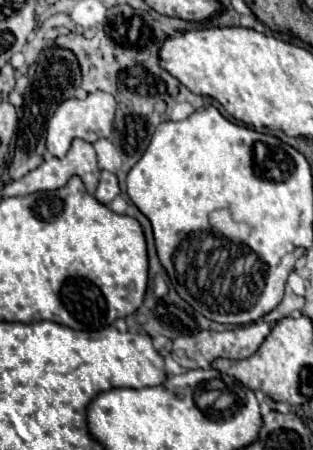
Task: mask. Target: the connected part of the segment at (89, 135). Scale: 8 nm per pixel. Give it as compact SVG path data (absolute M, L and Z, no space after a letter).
M92 92L84 100L80 98L70 98L60 102L56 112L52 114L48 122L48 136L46 136L46 148L56 156L64 158L70 142L74 138L82 138L86 142L96 142L100 138L108 138L112 134L112 120L114 120L114 110L116 110L116 100L106 94L106 92Z

